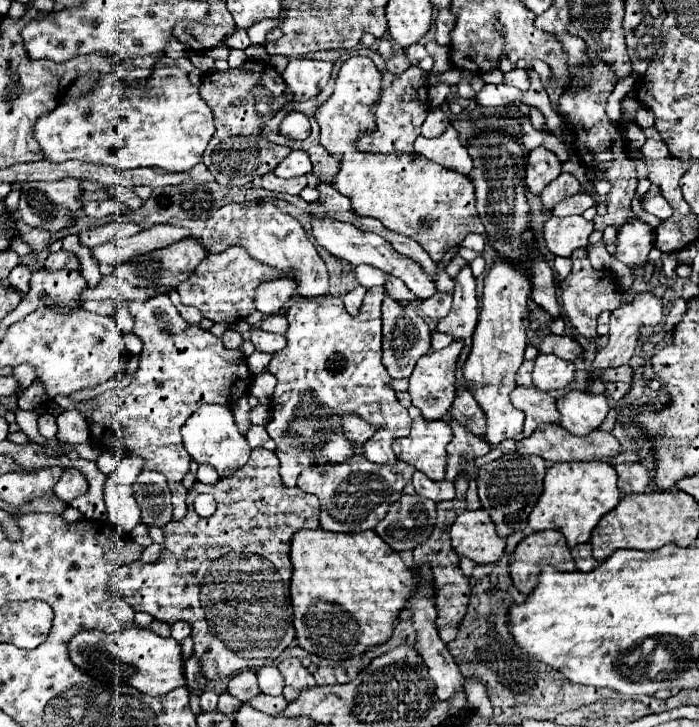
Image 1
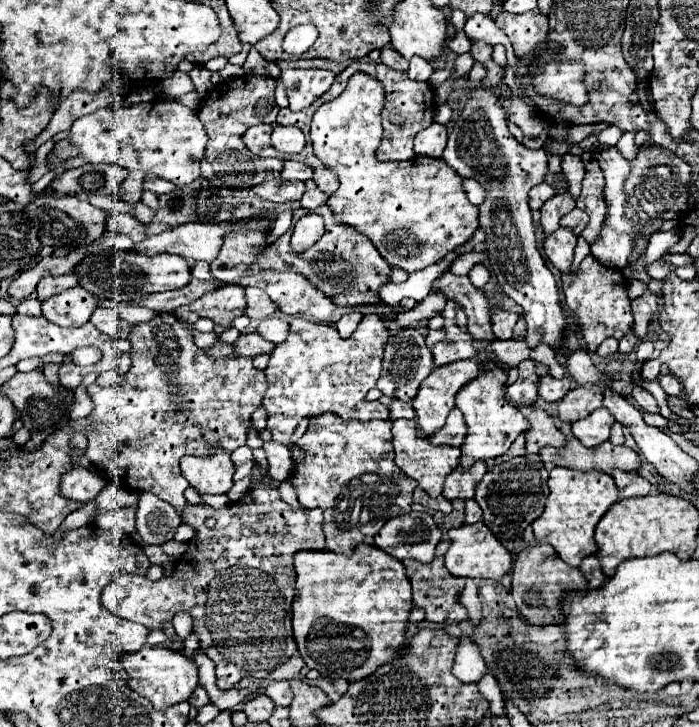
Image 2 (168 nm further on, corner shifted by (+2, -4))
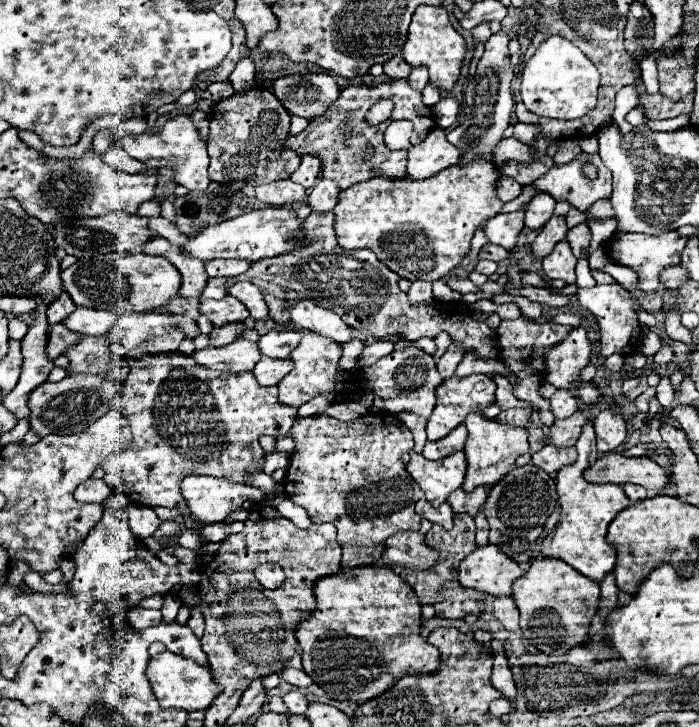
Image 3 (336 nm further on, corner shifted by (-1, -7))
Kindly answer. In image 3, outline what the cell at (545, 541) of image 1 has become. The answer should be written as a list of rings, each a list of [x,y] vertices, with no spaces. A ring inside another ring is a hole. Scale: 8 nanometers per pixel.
[[[557,558],[531,560],[529,570],[513,582],[513,598],[521,612],[523,636],[535,640],[543,652],[561,648],[563,652],[585,642],[591,618],[599,604],[599,584],[585,578],[575,568]]]

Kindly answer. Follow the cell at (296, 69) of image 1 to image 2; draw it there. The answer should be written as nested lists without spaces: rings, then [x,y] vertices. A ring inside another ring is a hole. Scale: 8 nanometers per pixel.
[[[284,69],[280,79],[286,87],[290,109],[302,111],[330,89],[334,73],[322,69]]]

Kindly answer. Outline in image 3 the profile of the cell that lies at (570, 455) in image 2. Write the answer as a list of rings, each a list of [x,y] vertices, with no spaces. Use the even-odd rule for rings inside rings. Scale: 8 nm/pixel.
[[[607,452],[595,460],[585,472],[585,480],[589,482],[611,482],[611,484],[639,484],[645,488],[661,490],[669,478],[665,470],[651,458],[639,456],[639,458],[627,458],[617,452]]]

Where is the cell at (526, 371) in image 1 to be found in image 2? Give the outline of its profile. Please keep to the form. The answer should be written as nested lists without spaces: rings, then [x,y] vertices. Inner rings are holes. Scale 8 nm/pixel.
[[[526,359],[519,365],[520,377],[514,385],[508,387],[506,395],[508,403],[514,407],[524,407],[524,405],[534,405],[538,401],[538,385],[537,376],[532,372],[534,369],[534,361]]]

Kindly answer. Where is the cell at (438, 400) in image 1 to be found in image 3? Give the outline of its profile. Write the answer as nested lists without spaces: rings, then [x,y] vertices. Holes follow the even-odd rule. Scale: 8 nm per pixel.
[[[471,374],[467,378],[455,378],[453,376],[453,378],[443,380],[435,390],[435,396],[437,396],[435,410],[427,420],[427,436],[429,436],[429,440],[439,440],[439,438],[447,436],[457,424],[463,422],[463,416],[467,416],[469,410],[493,404],[495,402],[495,388],[497,386],[495,386],[493,378],[487,376],[487,374]]]

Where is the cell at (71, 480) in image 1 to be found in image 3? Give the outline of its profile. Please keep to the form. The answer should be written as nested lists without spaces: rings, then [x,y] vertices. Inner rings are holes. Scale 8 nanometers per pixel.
[[[89,478],[89,480],[85,480],[83,484],[77,486],[77,490],[75,490],[75,500],[79,500],[79,502],[97,502],[97,504],[103,504],[109,494],[111,494],[111,488],[105,484],[105,480]]]

